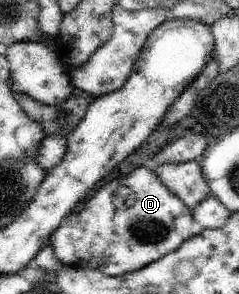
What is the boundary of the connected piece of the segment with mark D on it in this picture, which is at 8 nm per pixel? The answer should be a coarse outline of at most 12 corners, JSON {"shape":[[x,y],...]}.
{"shape":[[142,166],[49,238],[114,277],[178,250],[192,210]]}

